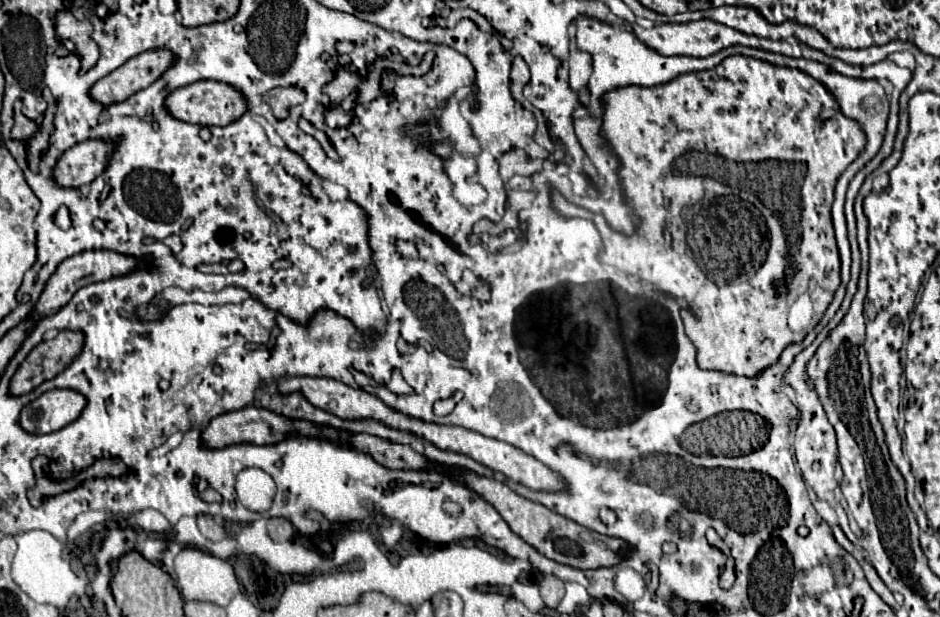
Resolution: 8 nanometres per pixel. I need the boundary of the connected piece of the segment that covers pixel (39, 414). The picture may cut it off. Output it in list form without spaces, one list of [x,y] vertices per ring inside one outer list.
[[[52,389],[22,409],[20,425],[28,433],[52,433],[78,419],[84,407],[86,399],[82,393],[74,389]]]

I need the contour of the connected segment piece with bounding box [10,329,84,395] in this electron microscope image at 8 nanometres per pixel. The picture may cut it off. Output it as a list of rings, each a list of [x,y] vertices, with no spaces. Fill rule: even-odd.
[[[60,331],[56,339],[42,341],[24,359],[10,381],[12,395],[24,395],[36,389],[40,383],[60,375],[82,351],[84,335],[80,331]]]

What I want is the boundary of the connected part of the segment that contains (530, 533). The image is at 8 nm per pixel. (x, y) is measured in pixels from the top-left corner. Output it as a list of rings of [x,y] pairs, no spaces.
[[[464,473],[464,475],[458,477],[458,481],[468,485],[470,489],[474,489],[488,503],[492,503],[494,509],[504,517],[504,521],[510,525],[510,529],[516,535],[520,535],[528,545],[532,545],[536,551],[540,551],[544,557],[548,557],[548,559],[552,559],[556,563],[570,565],[574,569],[614,567],[614,565],[624,561],[624,555],[628,551],[632,551],[626,541],[616,539],[616,537],[608,537],[608,535],[600,535],[600,533],[596,533],[596,531],[592,531],[588,527],[582,527],[582,525],[574,523],[572,519],[566,519],[566,517],[546,509],[540,503],[524,499],[524,497],[516,495],[514,491],[510,491],[506,487],[506,483],[500,483],[496,479],[478,477],[474,473]]]

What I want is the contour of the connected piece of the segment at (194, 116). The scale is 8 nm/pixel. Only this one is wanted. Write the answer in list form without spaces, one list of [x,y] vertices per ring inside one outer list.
[[[196,81],[192,85],[186,85],[186,87],[180,87],[180,89],[172,91],[166,99],[166,107],[174,117],[178,117],[182,121],[198,123],[198,125],[204,125],[204,127],[210,127],[210,125],[224,127],[224,125],[234,123],[236,119],[240,119],[248,111],[248,101],[236,87],[232,87],[228,83]]]

